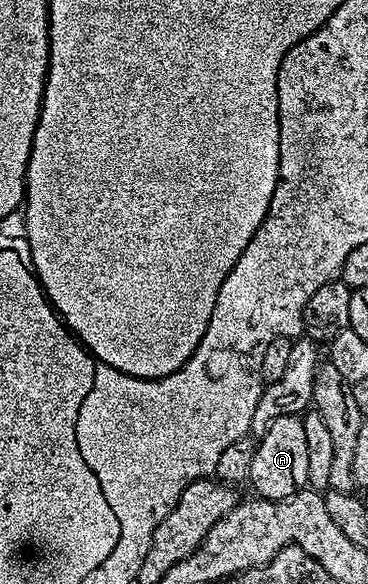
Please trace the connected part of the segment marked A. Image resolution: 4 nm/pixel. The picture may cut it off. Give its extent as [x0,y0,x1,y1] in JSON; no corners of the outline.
[248,415,310,501]

